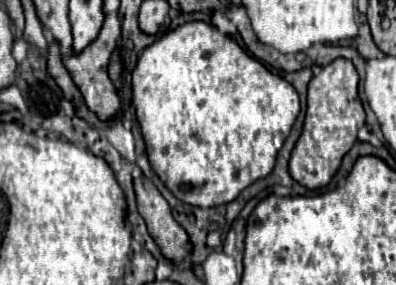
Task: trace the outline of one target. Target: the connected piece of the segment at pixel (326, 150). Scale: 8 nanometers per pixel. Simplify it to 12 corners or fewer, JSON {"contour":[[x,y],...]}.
{"contour":[[351,60],[311,78],[291,178],[325,188],[365,110]]}

